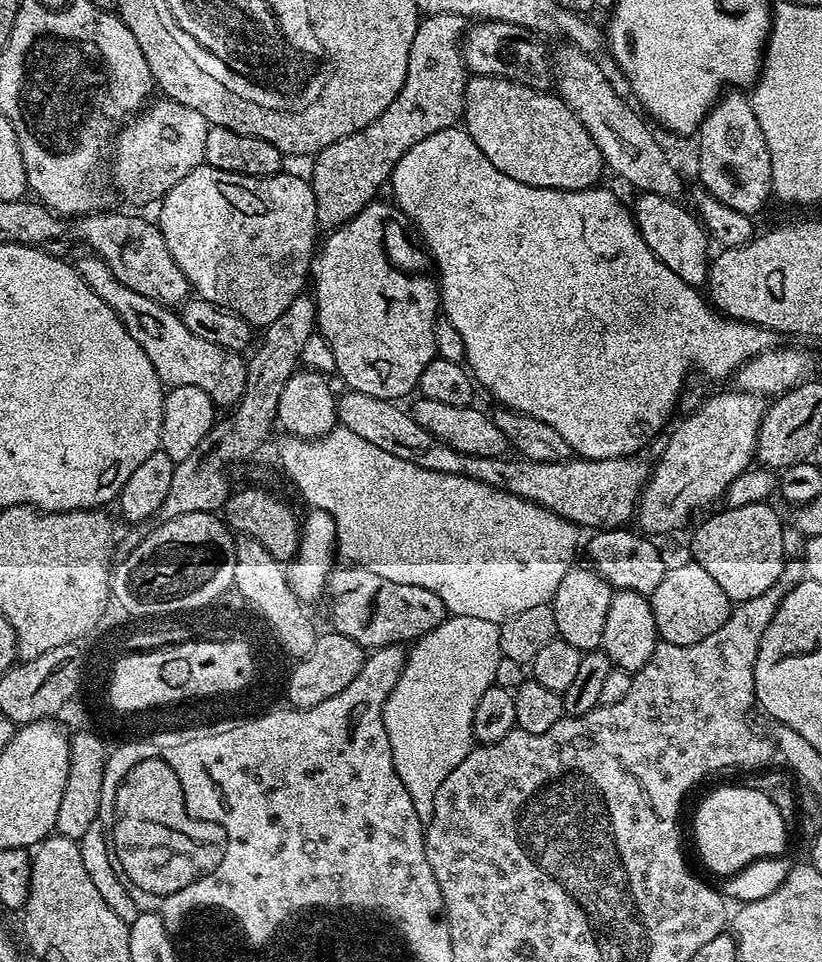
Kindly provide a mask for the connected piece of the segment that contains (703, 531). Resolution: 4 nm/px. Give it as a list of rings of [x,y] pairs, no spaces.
[[[765,502],[737,508],[721,507],[721,512],[705,515],[692,536],[691,559],[726,590],[729,601],[739,602],[766,594],[766,590],[778,582],[778,574],[782,574],[786,563],[784,524],[770,505]]]

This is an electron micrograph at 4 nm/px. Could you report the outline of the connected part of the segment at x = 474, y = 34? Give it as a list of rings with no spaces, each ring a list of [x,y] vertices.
[[[501,20],[476,22],[467,29],[462,41],[465,69],[474,76],[497,76],[517,80],[531,88],[548,90],[554,84],[554,64],[550,52],[544,49],[545,41],[528,28],[514,26]]]

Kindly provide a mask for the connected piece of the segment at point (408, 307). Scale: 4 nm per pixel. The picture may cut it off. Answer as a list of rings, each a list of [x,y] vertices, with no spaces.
[[[380,198],[373,200],[361,212],[354,214],[354,218],[350,218],[343,226],[331,229],[325,235],[328,236],[325,240],[323,237],[318,251],[312,258],[310,288],[313,288],[311,291],[314,293],[316,302],[316,326],[319,335],[326,338],[330,350],[334,350],[334,362],[336,363],[338,376],[341,376],[348,383],[347,387],[351,391],[370,394],[374,398],[400,402],[403,401],[403,396],[408,396],[411,392],[415,393],[417,391],[420,379],[422,378],[422,370],[426,370],[426,366],[431,360],[437,359],[434,334],[436,333],[438,313],[441,311],[440,286],[430,271],[430,253],[424,241],[420,239],[420,232],[416,229],[412,219],[395,203],[383,204],[382,200]]]

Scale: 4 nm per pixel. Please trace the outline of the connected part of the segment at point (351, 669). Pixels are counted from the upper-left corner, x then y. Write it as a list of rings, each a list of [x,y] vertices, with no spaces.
[[[331,630],[325,631],[326,634],[317,635],[314,650],[306,657],[297,659],[296,664],[291,665],[290,671],[286,676],[286,694],[288,690],[287,703],[294,708],[309,708],[318,706],[318,702],[326,702],[326,698],[334,698],[334,694],[342,694],[354,678],[362,670],[366,659],[366,649],[346,638],[342,634]]]

